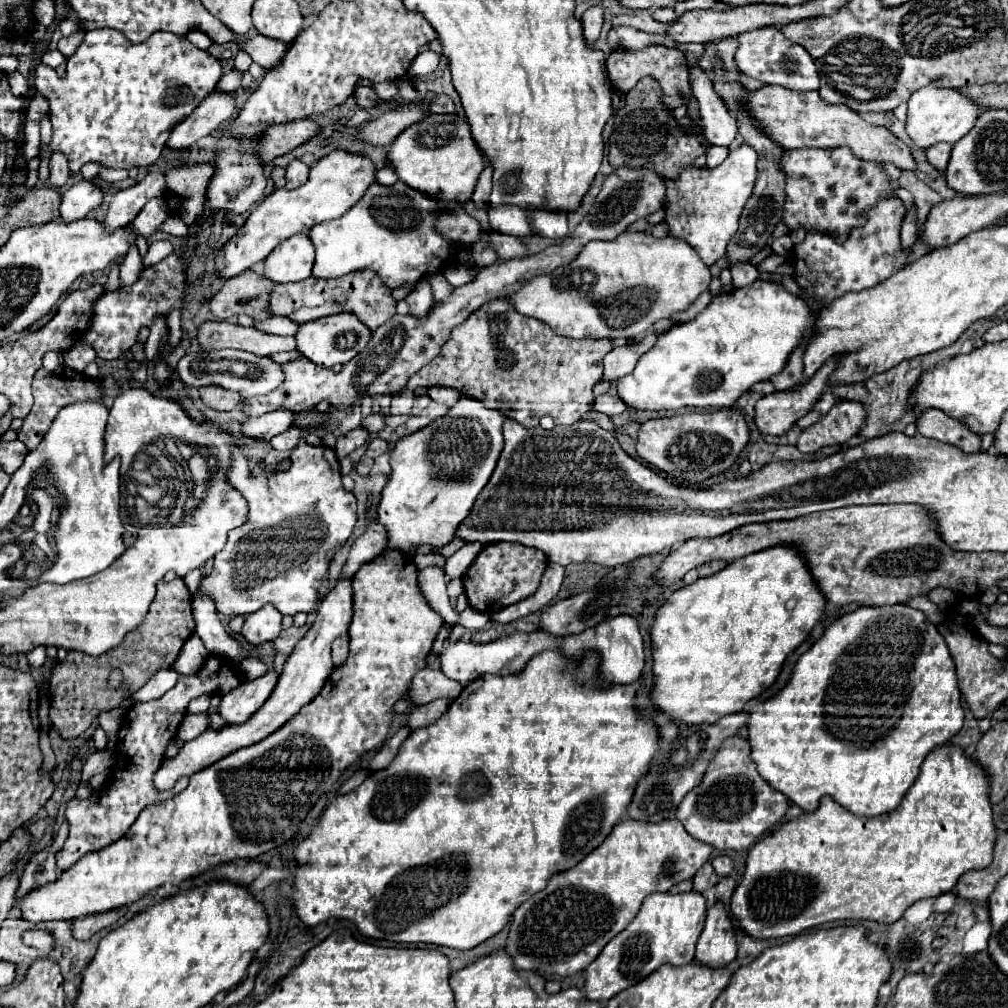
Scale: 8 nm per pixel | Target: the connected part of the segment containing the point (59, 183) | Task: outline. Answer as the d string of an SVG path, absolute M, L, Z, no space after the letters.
M53 155L51 161L49 161L49 169L51 169L51 175L49 175L49 185L51 187L63 187L69 179L69 163L67 163L67 157L63 155Z

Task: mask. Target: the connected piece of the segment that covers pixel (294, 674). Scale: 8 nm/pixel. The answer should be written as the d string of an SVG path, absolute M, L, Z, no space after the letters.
M337 581L337 585L321 601L315 625L297 643L295 651L287 659L285 669L279 677L279 683L277 683L275 691L271 693L271 697L265 701L263 709L259 709L253 717L243 721L243 725L225 725L219 731L207 729L199 737L195 737L193 741L185 743L185 747L179 751L179 755L175 759L163 761L163 765L155 773L155 787L159 791L167 791L175 785L175 781L179 777L183 777L183 775L189 777L189 775L213 765L215 761L223 759L225 755L229 755L233 751L239 751L243 747L249 747L249 745L263 741L265 737L275 733L275 729L283 727L291 717L295 717L295 713L299 713L299 709L303 705L313 701L335 669L331 663L331 643L335 637L339 637L341 633L347 633L347 629L349 629L349 623L351 623L351 603L349 601L351 601L351 581Z

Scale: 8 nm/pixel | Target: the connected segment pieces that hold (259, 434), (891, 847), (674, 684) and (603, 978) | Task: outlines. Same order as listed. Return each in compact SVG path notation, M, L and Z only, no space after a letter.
M285 409L271 411L261 417L249 417L241 427L241 435L271 441L271 437L287 431L293 425L293 419L295 419L295 413Z
M943 745L925 757L917 781L893 813L863 819L839 807L831 797L823 797L817 811L801 813L757 841L747 855L747 867L729 909L739 929L753 939L793 937L805 929L845 919L893 923L915 901L949 893L963 873L987 867L993 861L995 835L983 769L963 755L961 747Z
M771 547L729 563L723 571L697 579L675 591L655 613L651 625L653 687L651 701L673 723L703 725L723 715L739 713L745 703L767 691L777 679L783 661L795 651L819 623L827 601L815 589L803 557L793 547Z
M697 891L689 893L653 893L647 895L639 913L623 933L613 937L599 957L585 969L585 997L607 1003L623 989L637 985L661 965L681 967L693 961L695 943L705 925L705 897Z

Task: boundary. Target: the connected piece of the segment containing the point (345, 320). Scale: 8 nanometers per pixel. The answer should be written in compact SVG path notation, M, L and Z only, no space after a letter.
M339 313L339 315L329 315L323 319L315 319L315 321L299 325L295 339L297 339L295 351L299 351L311 363L319 367L333 367L337 363L351 361L369 343L371 331L355 315Z

